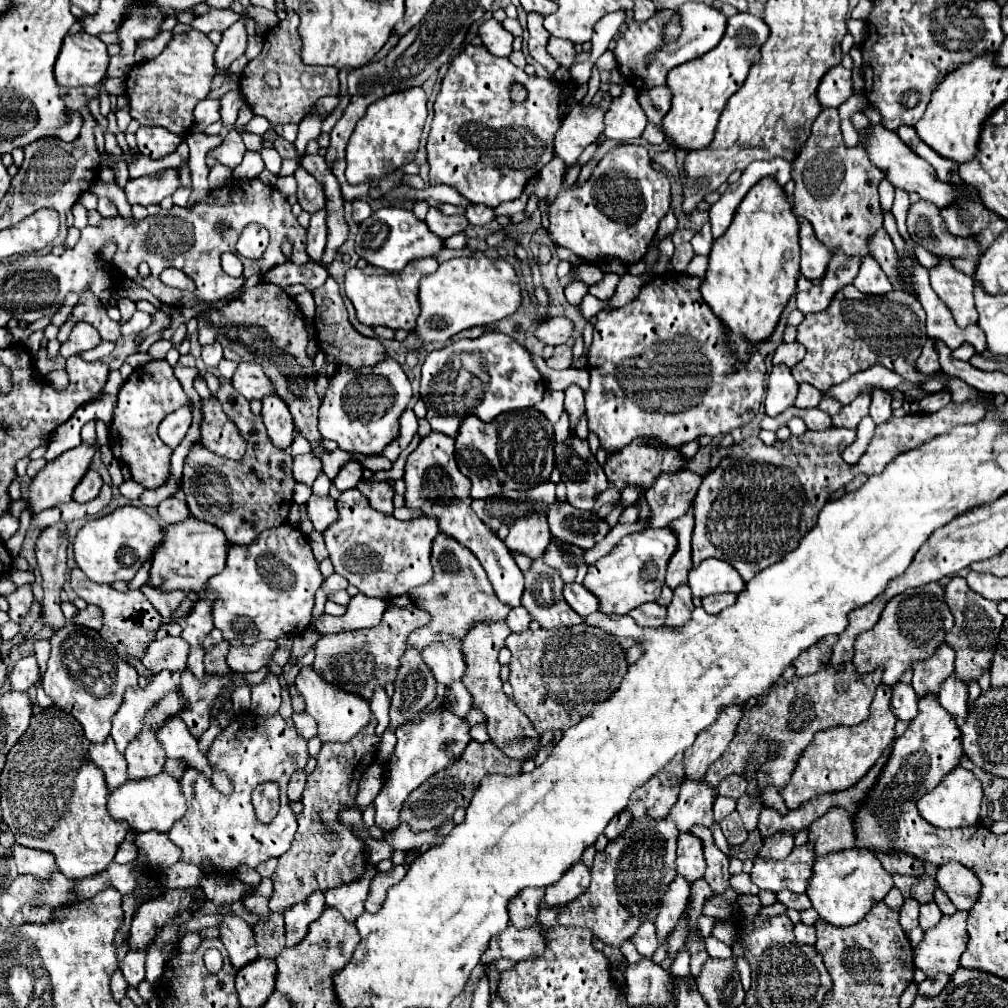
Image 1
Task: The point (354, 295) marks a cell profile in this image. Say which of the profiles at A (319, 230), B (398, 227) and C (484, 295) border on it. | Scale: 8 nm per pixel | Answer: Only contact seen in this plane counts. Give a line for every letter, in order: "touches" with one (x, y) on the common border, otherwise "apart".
A: apart
B: touches (403, 267)
C: touches (418, 296)

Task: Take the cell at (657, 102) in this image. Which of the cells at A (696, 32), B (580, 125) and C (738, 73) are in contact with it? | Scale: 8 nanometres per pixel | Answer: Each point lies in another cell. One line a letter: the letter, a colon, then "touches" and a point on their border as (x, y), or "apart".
A: touches (651, 87)
B: apart
C: touches (671, 103)

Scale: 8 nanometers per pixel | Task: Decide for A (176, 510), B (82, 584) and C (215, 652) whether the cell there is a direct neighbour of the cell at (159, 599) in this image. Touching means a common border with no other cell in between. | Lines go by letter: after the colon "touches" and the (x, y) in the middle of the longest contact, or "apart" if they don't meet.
A: apart
B: touches (152, 605)
C: apart

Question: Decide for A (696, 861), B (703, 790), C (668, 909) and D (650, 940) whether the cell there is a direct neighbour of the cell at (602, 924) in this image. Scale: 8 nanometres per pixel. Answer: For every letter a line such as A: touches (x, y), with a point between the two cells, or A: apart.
A: touches (676, 854)
B: touches (675, 824)
C: touches (666, 893)
D: touches (637, 928)

